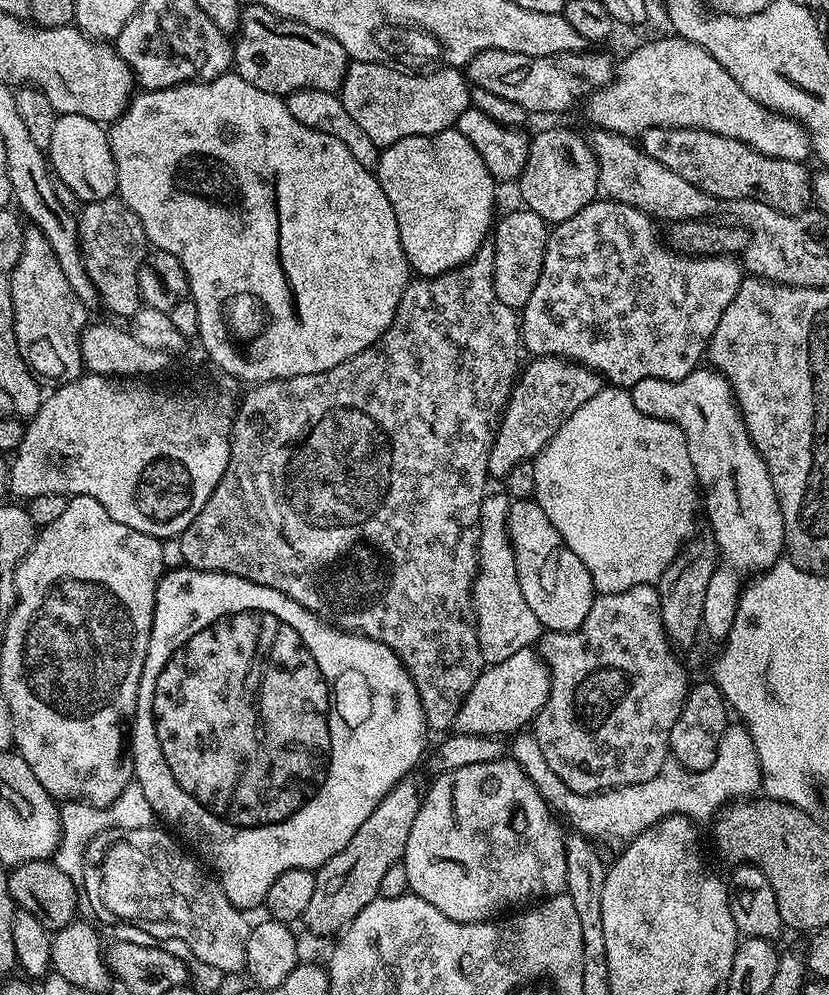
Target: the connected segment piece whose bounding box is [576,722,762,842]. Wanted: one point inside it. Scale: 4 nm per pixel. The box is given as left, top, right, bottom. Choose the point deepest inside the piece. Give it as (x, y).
(627, 812)

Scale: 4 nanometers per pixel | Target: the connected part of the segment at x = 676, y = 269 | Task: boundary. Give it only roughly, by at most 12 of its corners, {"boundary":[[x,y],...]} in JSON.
{"boundary":[[597,198],[520,335],[631,390],[701,367],[746,275]]}

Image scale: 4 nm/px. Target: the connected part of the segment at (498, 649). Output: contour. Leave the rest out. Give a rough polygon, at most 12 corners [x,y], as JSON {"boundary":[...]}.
{"boundary":[[485,495],[472,608],[488,664],[542,635],[522,598],[510,496]]}

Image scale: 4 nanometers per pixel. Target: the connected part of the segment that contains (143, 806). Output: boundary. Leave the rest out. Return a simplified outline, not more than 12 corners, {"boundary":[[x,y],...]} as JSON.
{"boundary":[[138,783],[113,804],[64,802],[54,863],[84,887],[84,851],[102,830],[151,828]]}

